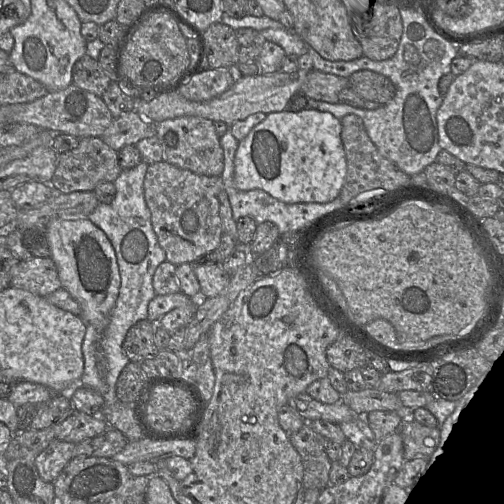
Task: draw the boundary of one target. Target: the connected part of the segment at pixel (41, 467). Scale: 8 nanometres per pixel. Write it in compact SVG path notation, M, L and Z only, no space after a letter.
M54 439L37 455L34 462L42 480L53 483L64 467L74 458L75 445Z

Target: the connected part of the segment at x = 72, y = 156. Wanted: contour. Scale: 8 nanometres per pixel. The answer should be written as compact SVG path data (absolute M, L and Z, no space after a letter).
M85 137L79 140L76 148L59 154L50 185L56 193L93 192L102 182L114 182L121 171L117 151L109 147L101 137Z

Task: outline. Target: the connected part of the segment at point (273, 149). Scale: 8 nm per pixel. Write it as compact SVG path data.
M316 109L267 114L238 144L234 158L236 189L260 189L289 204L331 202L339 196L347 171L341 129L341 120Z

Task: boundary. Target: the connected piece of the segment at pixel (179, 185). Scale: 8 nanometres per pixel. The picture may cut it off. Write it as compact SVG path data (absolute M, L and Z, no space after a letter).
M165 161L150 164L144 179L144 197L151 213L151 223L166 260L174 265L190 263L214 251L220 244L223 225L219 213L218 195L223 188L221 176L195 174Z

